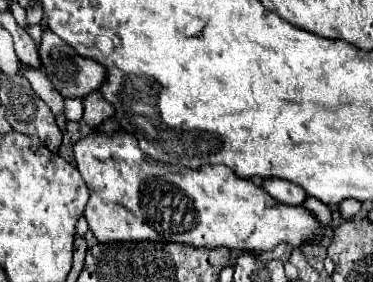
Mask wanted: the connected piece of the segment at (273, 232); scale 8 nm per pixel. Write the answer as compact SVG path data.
M120 130L114 134L104 134L104 132L90 132L86 138L78 140L74 144L74 158L76 158L76 166L86 182L86 186L90 188L90 200L86 204L84 210L84 218L90 226L90 230L94 232L94 236L98 238L98 242L118 242L118 240L164 240L164 242L182 242L182 244L190 244L194 248L216 248L216 246L226 246L226 248L236 248L236 250L272 250L274 246L278 246L280 242L288 242L294 248L300 248L306 242L316 242L322 236L322 228L320 222L316 220L316 216L306 210L304 206L288 206L288 204L280 204L274 202L274 198L270 198L270 194L266 194L260 186L254 186L250 180L244 178L236 178L236 174L232 170L228 170L228 166L200 166L198 170L194 168L186 168L186 166L174 166L174 164L162 164L154 158L150 158L148 154L144 154L138 146L138 140Z

